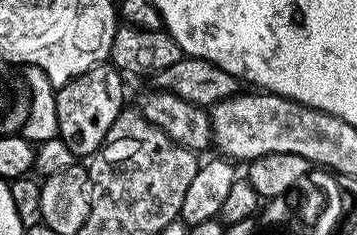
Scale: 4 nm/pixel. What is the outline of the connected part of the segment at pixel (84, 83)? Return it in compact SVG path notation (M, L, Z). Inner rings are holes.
M98 64L77 75L56 91L58 132L57 137L67 144L78 159L88 159L105 145L111 124L121 114L125 102L125 86L121 83L122 71L112 64Z

